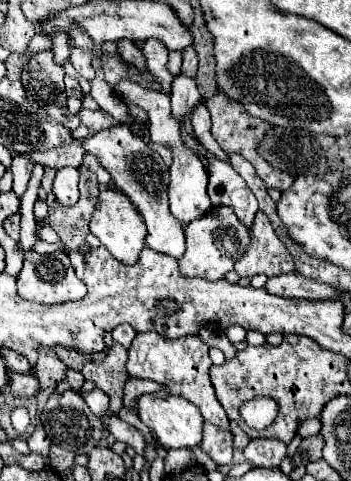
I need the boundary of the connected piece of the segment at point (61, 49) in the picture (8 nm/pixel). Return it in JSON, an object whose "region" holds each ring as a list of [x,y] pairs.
{"region":[[[62,32],[51,35],[53,47],[51,47],[51,53],[53,53],[53,59],[57,65],[65,67],[65,62],[70,56],[70,47],[68,36]]]}

